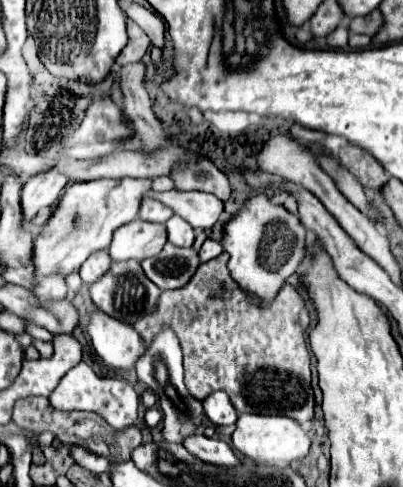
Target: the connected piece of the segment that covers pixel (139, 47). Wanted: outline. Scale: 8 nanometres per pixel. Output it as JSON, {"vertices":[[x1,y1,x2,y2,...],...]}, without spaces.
{"vertices":[[128,19,128,45,122,49,116,63,120,67,124,67,128,63,138,63,138,61,142,61,148,47,150,47,150,39,146,37,146,33,134,21]]}

